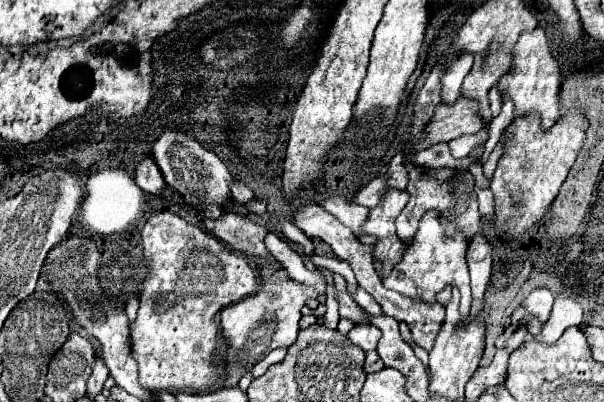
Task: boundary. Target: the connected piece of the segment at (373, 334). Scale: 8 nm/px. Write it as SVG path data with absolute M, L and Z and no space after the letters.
M355 325L347 337L349 337L357 347L361 347L363 351L373 351L373 349L377 349L377 343L379 343L379 339L381 339L381 331L379 331L377 327L373 327L373 325L369 325L369 327L365 327L365 325Z

